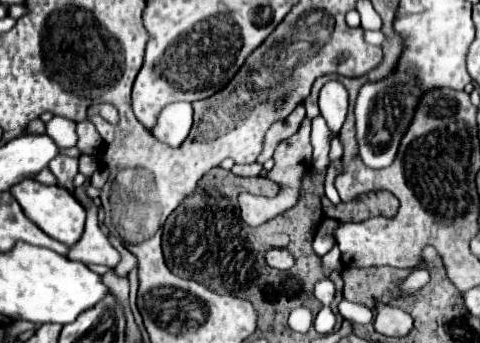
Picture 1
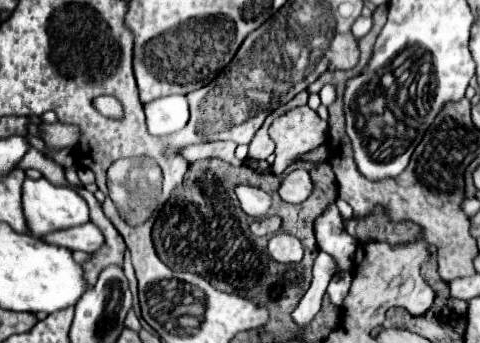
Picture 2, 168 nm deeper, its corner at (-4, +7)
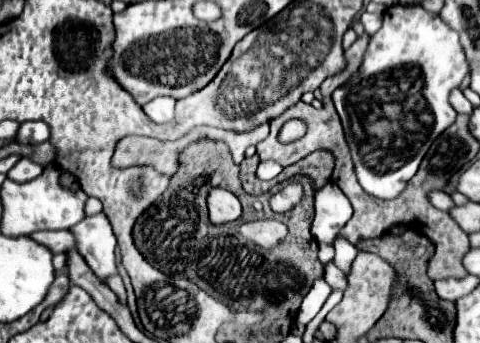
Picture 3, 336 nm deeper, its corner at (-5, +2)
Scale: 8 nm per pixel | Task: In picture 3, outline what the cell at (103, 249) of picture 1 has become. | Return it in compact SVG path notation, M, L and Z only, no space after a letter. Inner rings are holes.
M39 231L39 233L31 233L29 237L39 245L51 249L51 253L63 253L75 247L75 239L71 231Z

